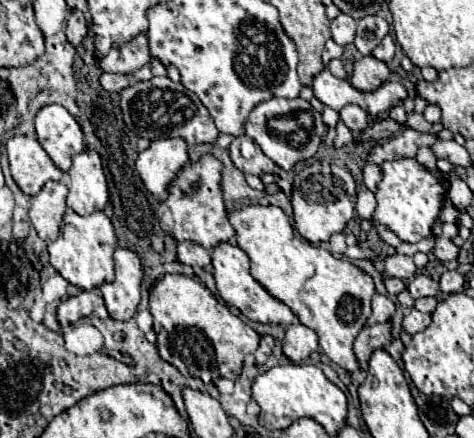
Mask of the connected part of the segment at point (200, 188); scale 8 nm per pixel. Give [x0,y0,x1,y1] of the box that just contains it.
[157,154,235,250]

